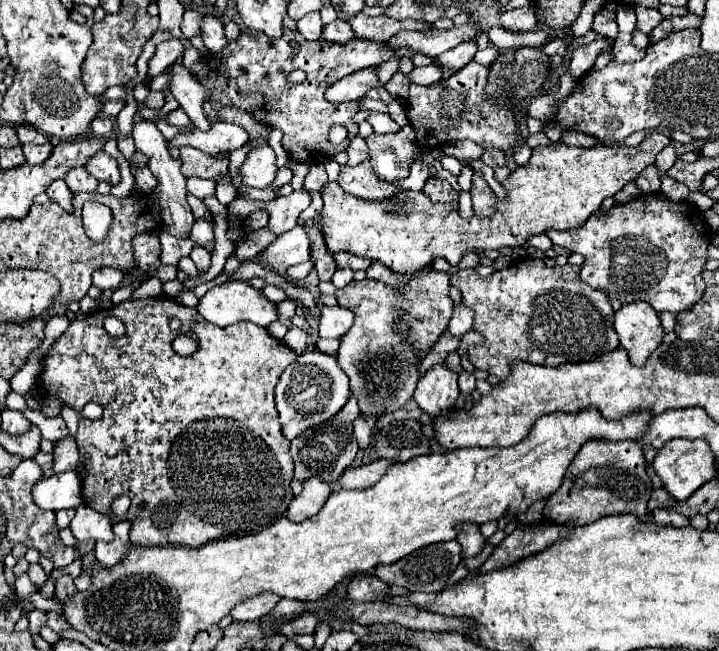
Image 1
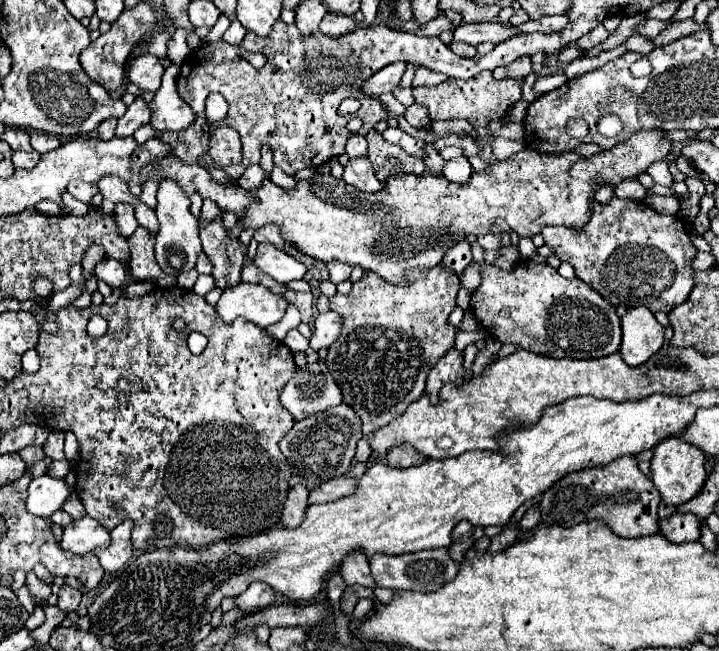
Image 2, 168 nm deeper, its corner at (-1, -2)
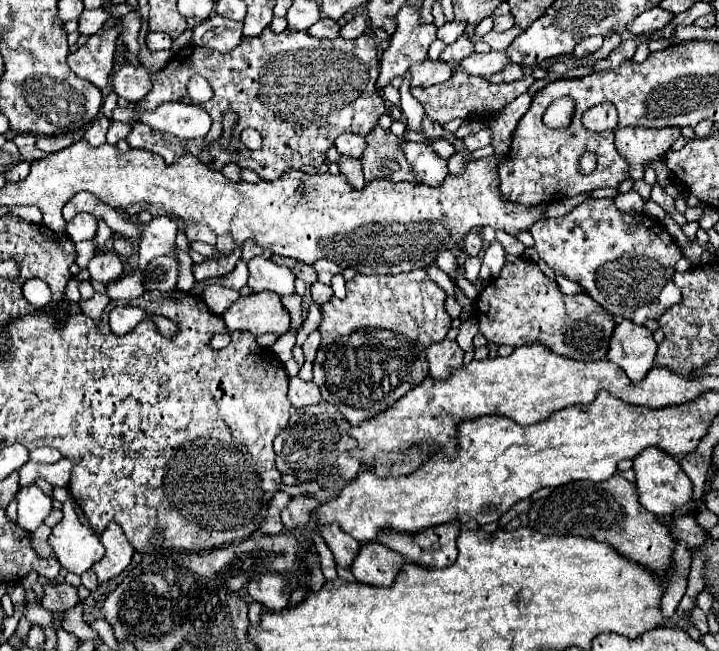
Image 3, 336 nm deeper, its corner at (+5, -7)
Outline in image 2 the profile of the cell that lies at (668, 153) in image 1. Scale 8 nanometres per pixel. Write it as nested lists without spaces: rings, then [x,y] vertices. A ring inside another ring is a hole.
[[[665,160],[651,164],[651,166],[647,168],[647,174],[653,178],[655,184],[661,184],[661,186],[671,186],[671,184],[673,184],[673,178],[671,178],[671,172],[669,172]]]

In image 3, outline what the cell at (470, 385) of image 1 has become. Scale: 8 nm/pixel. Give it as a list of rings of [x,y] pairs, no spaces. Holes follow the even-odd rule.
[[[469,319],[465,321],[461,327],[459,327],[459,335],[457,335],[457,345],[463,349],[463,351],[469,351],[471,349],[471,341],[473,337],[477,335],[477,321],[475,319]]]

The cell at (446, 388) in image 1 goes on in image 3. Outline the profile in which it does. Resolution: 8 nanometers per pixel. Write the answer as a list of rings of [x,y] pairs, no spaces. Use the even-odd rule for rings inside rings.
[[[443,339],[433,343],[427,349],[427,361],[431,369],[431,379],[447,379],[453,369],[459,369],[463,363],[463,351],[455,341]]]

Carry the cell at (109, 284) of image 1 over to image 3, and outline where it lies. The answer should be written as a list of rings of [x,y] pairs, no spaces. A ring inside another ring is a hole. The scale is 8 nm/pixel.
[[[105,251],[103,255],[97,255],[89,261],[87,271],[91,273],[91,279],[107,285],[107,283],[117,281],[123,275],[123,263],[115,253]]]

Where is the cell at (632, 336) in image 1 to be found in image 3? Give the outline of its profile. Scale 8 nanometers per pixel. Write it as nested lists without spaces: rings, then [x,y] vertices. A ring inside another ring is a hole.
[[[623,319],[611,335],[607,359],[617,363],[631,381],[641,381],[653,367],[655,351],[657,343],[653,339],[653,331],[645,325]]]

